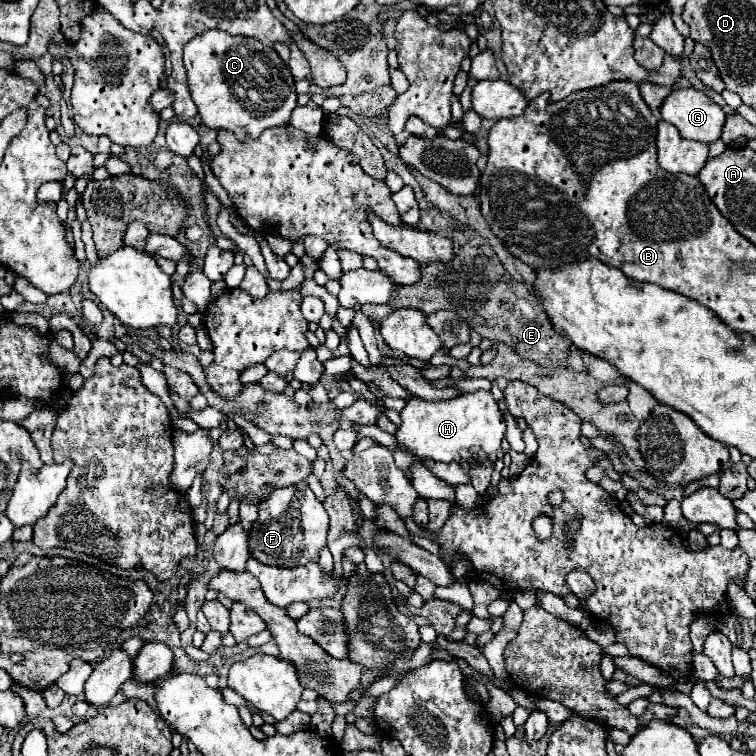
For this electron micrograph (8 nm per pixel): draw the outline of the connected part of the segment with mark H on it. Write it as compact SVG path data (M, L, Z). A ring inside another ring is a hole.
M484 390L474 394L460 394L452 400L440 402L414 398L404 406L400 416L402 424L394 434L398 448L432 462L460 462L460 450L468 450L472 446L480 446L484 452L492 454L500 448L500 442L506 432L498 402L492 398L490 392Z

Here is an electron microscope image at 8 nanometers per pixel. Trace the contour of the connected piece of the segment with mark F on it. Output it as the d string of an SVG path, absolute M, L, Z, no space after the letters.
M306 484L274 490L268 500L260 502L260 518L250 528L250 552L262 564L294 568L310 560L318 560L318 552L326 546L328 516L322 502Z

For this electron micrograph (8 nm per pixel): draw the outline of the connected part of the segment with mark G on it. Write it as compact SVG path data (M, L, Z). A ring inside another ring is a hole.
M694 88L674 90L660 108L662 120L674 124L682 138L712 144L722 136L726 114L718 104Z

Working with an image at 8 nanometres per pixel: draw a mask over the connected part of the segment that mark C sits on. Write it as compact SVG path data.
M210 30L186 44L184 66L192 100L198 106L198 114L208 128L230 130L238 140L244 140L246 136L258 138L266 128L286 126L290 122L290 114L296 108L294 78L274 48L264 46L254 38L230 36L222 30Z

